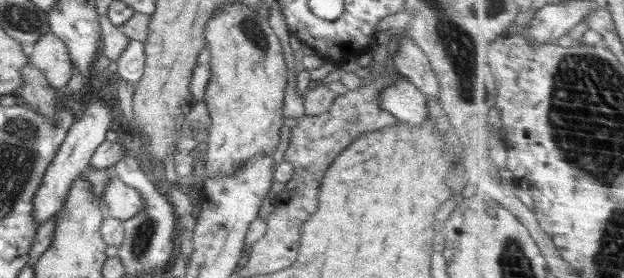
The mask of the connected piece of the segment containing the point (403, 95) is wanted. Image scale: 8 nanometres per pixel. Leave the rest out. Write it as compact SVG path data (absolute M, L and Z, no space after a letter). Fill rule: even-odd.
M401 75L380 91L378 106L401 122L416 125L415 127L421 127L429 118L426 95Z

